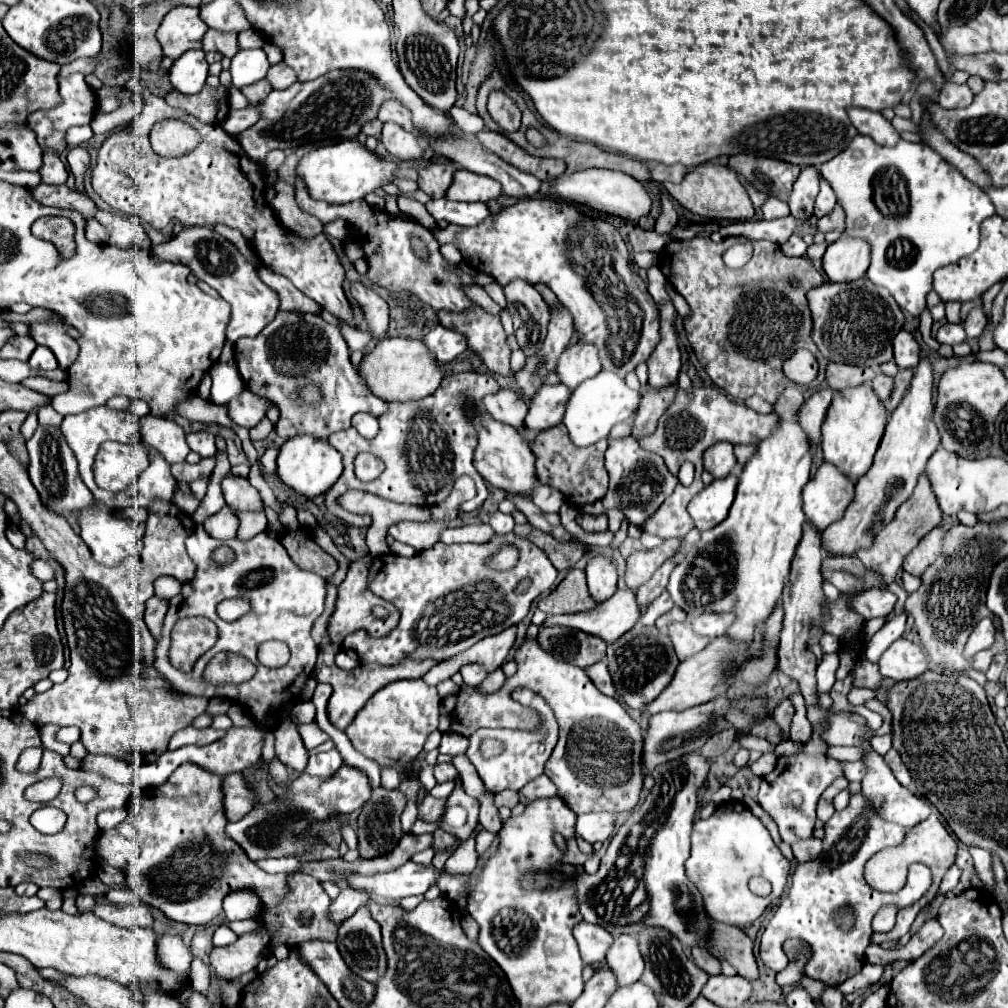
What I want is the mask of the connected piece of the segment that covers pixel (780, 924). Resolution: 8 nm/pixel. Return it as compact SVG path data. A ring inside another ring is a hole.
M862 792L854 794L850 798L850 804L846 810L836 812L826 822L826 836L824 836L824 850L822 854L806 864L798 864L792 886L788 894L780 900L780 906L772 920L768 922L762 942L760 942L760 958L762 962L780 972L782 960L786 956L782 954L782 944L788 938L802 938L812 946L812 958L808 964L808 976L814 980L820 980L828 986L838 986L850 976L858 974L858 970L864 966L864 950L870 944L872 936L872 918L876 910L882 904L896 904L898 908L904 908L912 902L916 902L932 884L930 868L924 864L910 864L908 866L908 882L898 892L878 892L870 888L864 880L864 864L882 848L900 846L904 840L906 830L898 824L884 822L876 812L872 812L862 798ZM852 904L856 912L856 926L850 932L844 932L836 926L832 920L832 912L838 906Z

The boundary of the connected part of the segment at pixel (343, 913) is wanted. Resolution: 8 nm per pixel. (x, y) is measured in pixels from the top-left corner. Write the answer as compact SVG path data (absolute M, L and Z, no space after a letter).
M352 886L342 888L340 896L330 904L330 918L336 924L340 924L342 920L350 918L368 900L370 900L370 894L366 894L366 890L354 890Z

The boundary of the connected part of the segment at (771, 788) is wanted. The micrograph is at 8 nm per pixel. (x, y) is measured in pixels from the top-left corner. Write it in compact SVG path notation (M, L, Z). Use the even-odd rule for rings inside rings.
M814 728L810 740L804 744L802 752L794 756L780 756L776 768L762 778L760 792L758 792L758 802L760 806L774 818L774 822L780 828L780 836L784 842L794 844L800 838L810 838L814 832L814 822L816 822L816 804L822 792L840 776L842 772L842 762L834 758L826 758L828 744L822 740L822 730ZM790 792L800 792L804 796L804 802L800 808L796 808L790 802Z

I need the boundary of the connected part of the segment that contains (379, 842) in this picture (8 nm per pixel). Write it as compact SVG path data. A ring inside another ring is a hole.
M382 786L372 790L370 802L362 806L362 812L358 816L358 850L362 858L378 858L388 854L398 840L402 838L402 826L400 826L400 814L406 806L406 796L400 790L386 790Z

